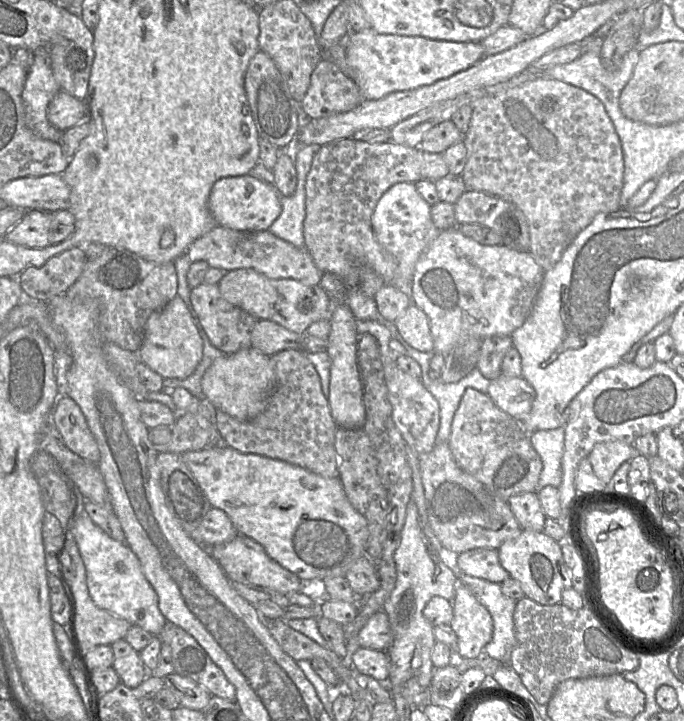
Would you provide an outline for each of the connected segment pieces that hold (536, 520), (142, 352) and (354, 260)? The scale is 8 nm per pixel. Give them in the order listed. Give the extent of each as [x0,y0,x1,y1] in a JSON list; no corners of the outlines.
[[507,492,545,532],[138,295,203,379],[304,138,421,287]]

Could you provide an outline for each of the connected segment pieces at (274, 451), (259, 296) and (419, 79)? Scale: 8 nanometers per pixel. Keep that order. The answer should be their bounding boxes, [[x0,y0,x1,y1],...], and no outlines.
[[216,349,338,478],[218,269,331,334],[346,29,485,100]]

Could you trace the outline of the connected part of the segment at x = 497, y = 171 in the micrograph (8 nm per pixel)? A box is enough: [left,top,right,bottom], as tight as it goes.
[460,76,624,272]

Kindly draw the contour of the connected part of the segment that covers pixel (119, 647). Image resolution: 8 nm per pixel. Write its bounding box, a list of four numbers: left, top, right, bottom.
[109,639,144,689]

